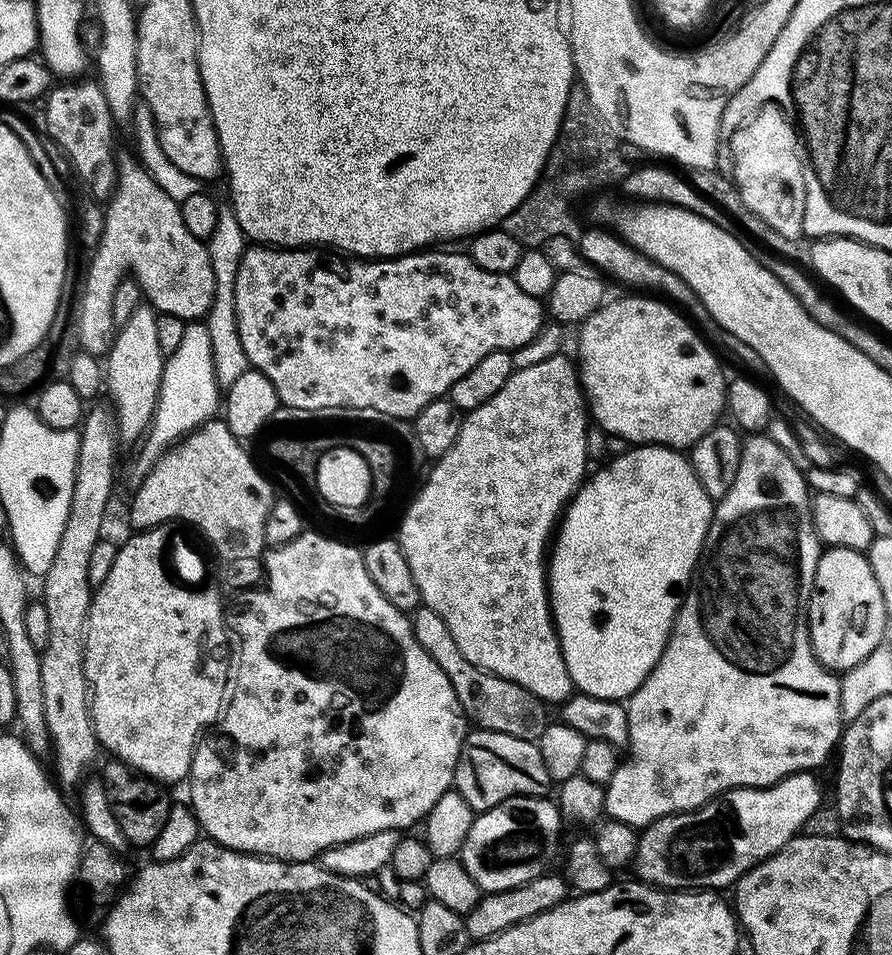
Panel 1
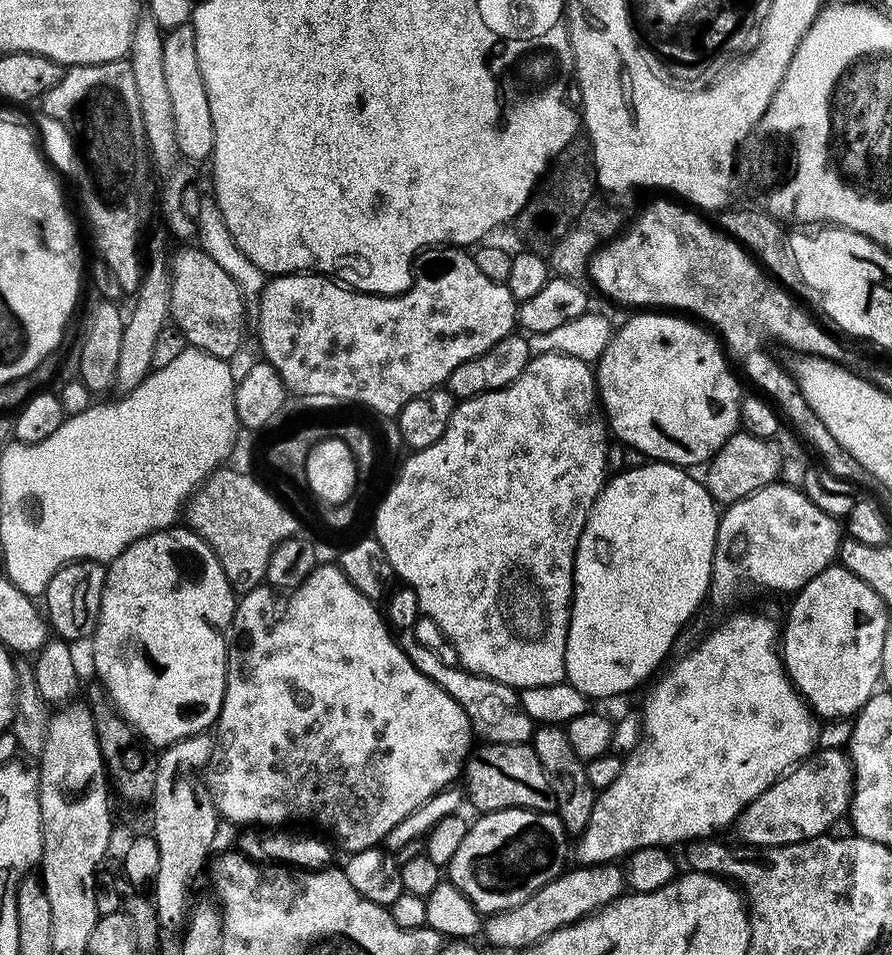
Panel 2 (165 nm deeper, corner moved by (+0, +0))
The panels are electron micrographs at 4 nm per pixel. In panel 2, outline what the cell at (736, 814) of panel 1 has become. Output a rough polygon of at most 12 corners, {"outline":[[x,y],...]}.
{"outline":[[820,748],[749,804],[745,845],[825,835],[849,811],[854,777]]}

